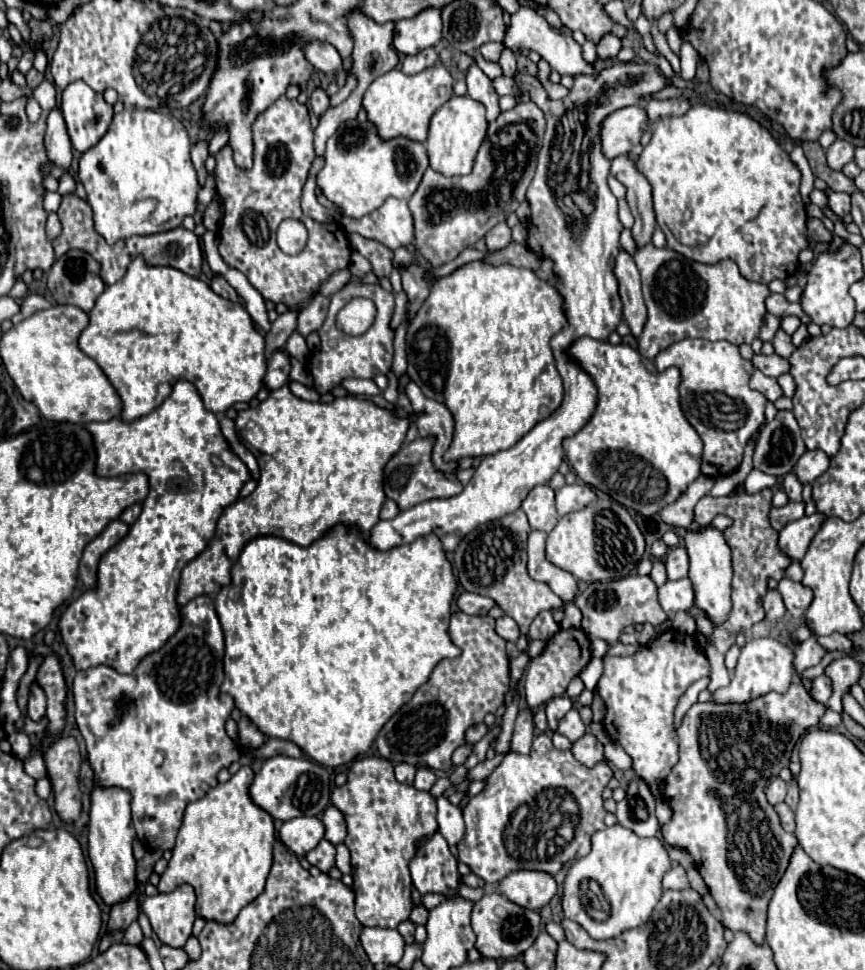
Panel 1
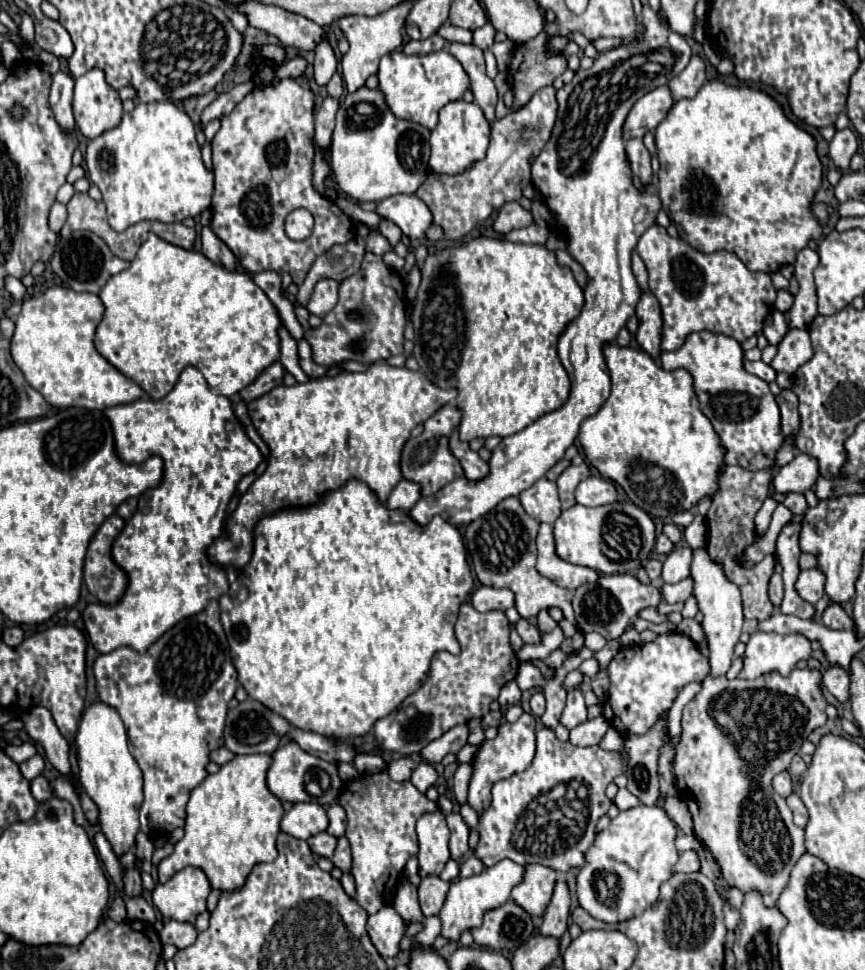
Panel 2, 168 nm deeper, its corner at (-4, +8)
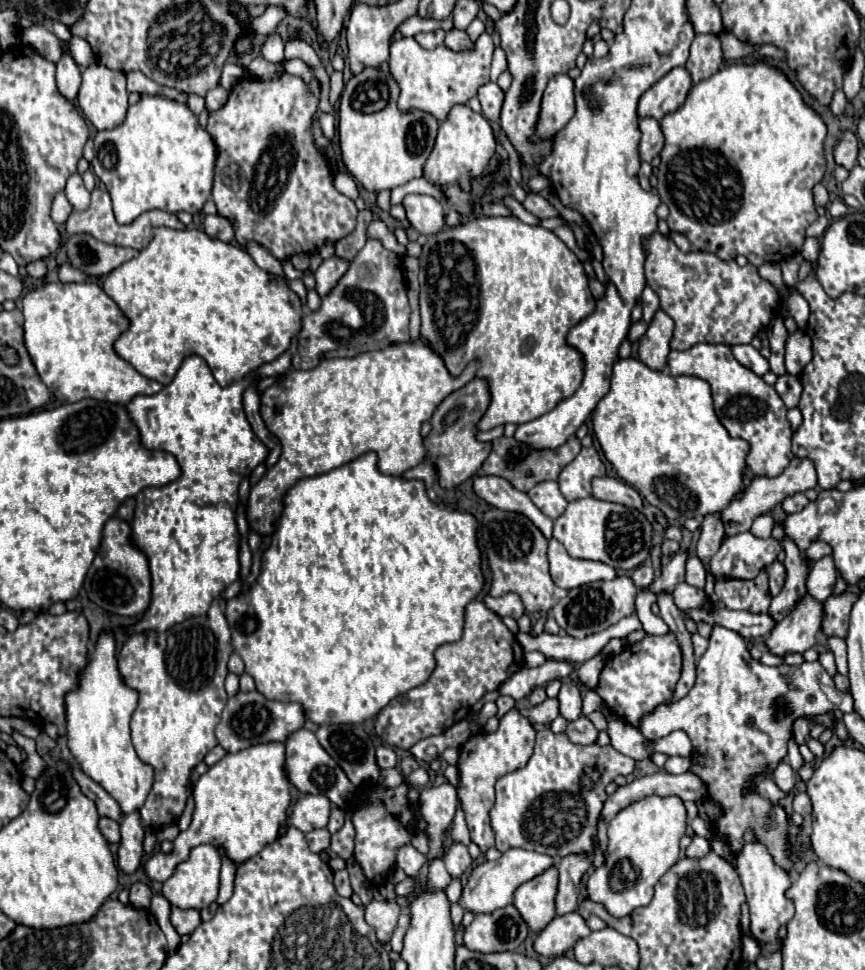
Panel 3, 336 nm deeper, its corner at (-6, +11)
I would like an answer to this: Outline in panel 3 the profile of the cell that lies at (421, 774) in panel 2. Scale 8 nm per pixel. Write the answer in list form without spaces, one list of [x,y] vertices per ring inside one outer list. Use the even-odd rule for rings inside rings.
[[[420,766],[420,768],[414,770],[406,780],[408,780],[408,784],[410,784],[412,788],[424,788],[424,786],[428,784],[428,770]]]

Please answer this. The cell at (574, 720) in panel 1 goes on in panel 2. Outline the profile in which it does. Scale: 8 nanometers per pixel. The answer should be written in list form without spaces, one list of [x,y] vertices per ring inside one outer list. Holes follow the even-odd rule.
[[[568,689],[568,703],[562,711],[560,723],[566,729],[574,729],[576,725],[586,721],[586,705],[584,705],[584,695],[580,689]]]

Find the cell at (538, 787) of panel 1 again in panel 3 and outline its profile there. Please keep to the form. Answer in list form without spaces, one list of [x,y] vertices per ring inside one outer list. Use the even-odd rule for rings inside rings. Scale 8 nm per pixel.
[[[550,728],[536,732],[536,746],[534,754],[528,764],[516,772],[502,776],[496,782],[496,804],[490,812],[492,830],[496,838],[496,848],[506,852],[510,848],[524,848],[532,852],[540,852],[552,858],[564,858],[568,854],[590,854],[596,838],[596,822],[600,818],[604,800],[608,798],[604,788],[618,776],[628,776],[634,770],[634,760],[616,752],[610,744],[608,746],[580,746],[568,740],[566,734],[554,734]]]

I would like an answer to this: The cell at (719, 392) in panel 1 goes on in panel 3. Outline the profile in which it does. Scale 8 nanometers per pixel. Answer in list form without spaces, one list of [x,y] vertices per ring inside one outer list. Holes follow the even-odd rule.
[[[696,344],[688,350],[676,352],[672,350],[668,356],[668,368],[672,376],[690,374],[706,380],[712,386],[714,410],[722,426],[730,436],[742,438],[750,444],[750,452],[746,456],[746,466],[756,476],[778,476],[790,464],[792,450],[792,430],[784,416],[784,402],[776,394],[774,386],[768,386],[760,376],[752,370],[744,368],[734,356],[732,348],[726,344]]]

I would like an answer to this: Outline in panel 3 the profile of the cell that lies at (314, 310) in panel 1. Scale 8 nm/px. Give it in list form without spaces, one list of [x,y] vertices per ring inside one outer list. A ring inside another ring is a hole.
[[[332,256],[330,260],[324,260],[320,264],[320,268],[314,272],[316,292],[320,294],[320,298],[324,298],[324,296],[328,296],[328,292],[332,292],[332,288],[338,284],[338,280],[344,276],[346,270],[348,270],[348,262],[340,260],[336,256]]]

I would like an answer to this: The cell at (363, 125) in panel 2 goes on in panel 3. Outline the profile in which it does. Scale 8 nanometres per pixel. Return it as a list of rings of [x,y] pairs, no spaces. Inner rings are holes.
[[[366,68],[360,74],[352,76],[346,84],[342,96],[340,96],[340,108],[338,108],[338,132],[340,132],[340,150],[342,150],[342,162],[346,170],[354,176],[356,182],[360,182],[368,192],[380,192],[380,190],[392,190],[396,186],[402,186],[410,182],[412,178],[424,176],[424,162],[428,160],[434,138],[438,132],[438,122],[434,116],[426,112],[400,112],[396,108],[398,100],[398,84],[388,72],[382,72],[378,68]]]

